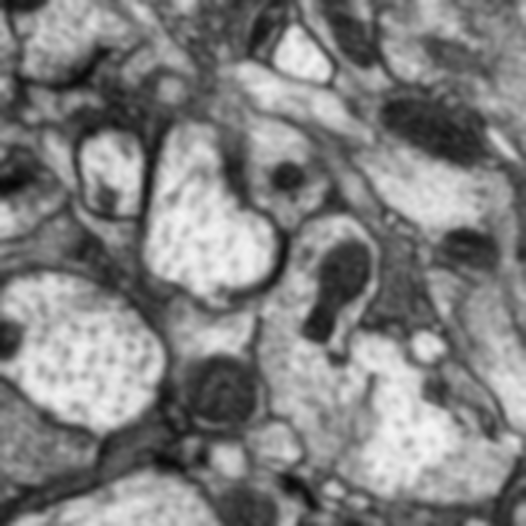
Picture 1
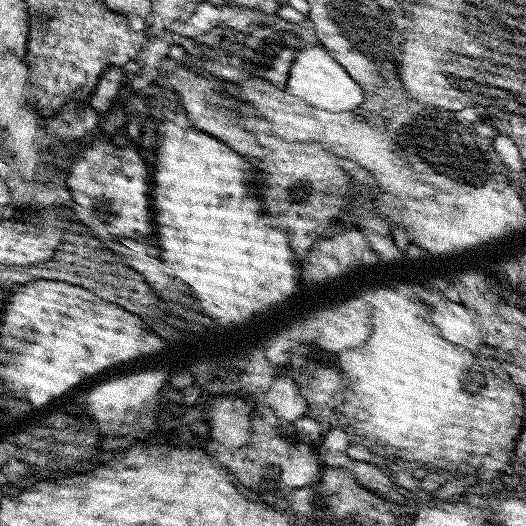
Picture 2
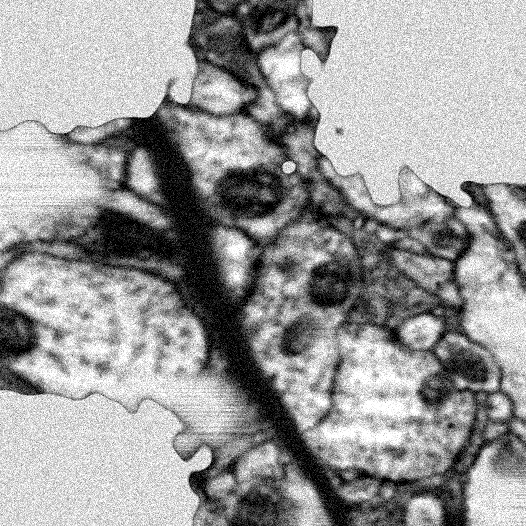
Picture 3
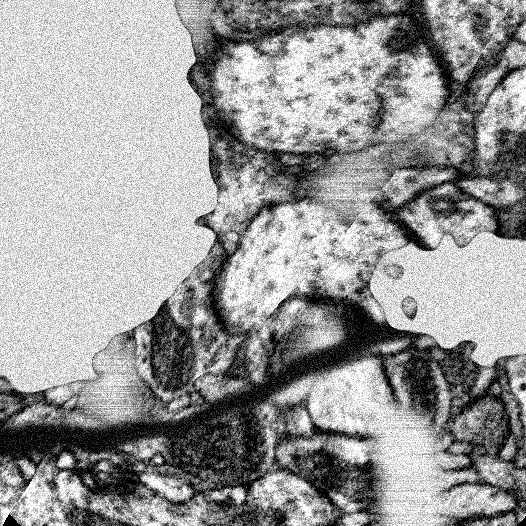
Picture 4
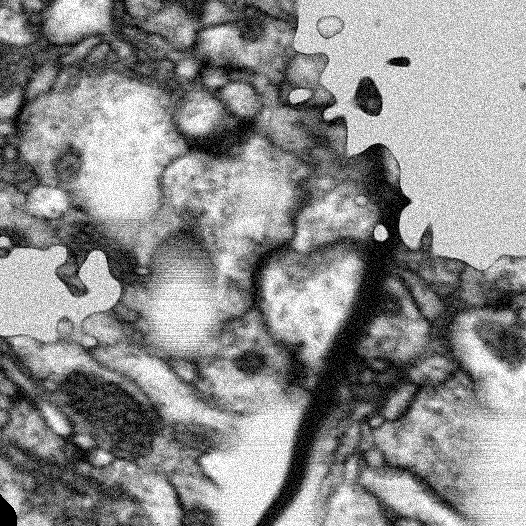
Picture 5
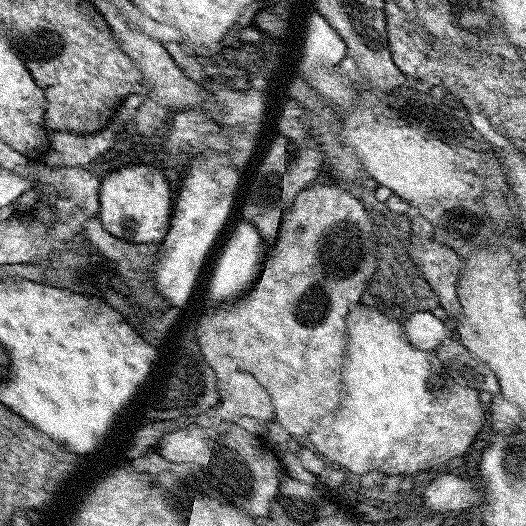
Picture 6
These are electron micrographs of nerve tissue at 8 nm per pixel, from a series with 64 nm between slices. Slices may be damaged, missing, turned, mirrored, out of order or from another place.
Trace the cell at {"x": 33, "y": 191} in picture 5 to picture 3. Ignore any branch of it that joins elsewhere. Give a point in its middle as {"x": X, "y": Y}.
{"x": 421, "y": 331}

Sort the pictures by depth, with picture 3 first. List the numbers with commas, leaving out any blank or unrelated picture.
3, 6, 1, 4, 2, 5

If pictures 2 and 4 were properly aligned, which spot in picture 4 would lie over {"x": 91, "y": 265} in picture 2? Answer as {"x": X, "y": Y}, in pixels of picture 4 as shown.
{"x": 438, "y": 143}

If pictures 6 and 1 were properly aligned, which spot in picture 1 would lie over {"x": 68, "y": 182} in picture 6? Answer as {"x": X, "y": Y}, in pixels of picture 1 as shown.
{"x": 46, "y": 148}

